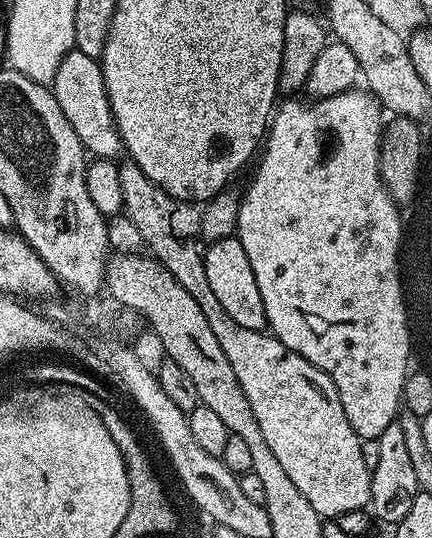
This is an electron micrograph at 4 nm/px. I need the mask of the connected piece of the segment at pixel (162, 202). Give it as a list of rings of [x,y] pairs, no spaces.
[[[132,161],[122,162],[117,172],[125,202],[123,214],[139,228],[148,254],[165,266],[203,309],[246,394],[255,421],[259,421],[259,430],[299,493],[311,501],[315,513],[329,521],[343,513],[365,511],[371,497],[371,472],[363,465],[362,439],[351,429],[331,377],[311,365],[311,361],[299,357],[299,353],[287,349],[273,334],[243,329],[243,325],[235,325],[227,317],[223,305],[215,301],[211,281],[207,281],[203,247],[199,242],[203,211],[196,202],[171,197]]]

